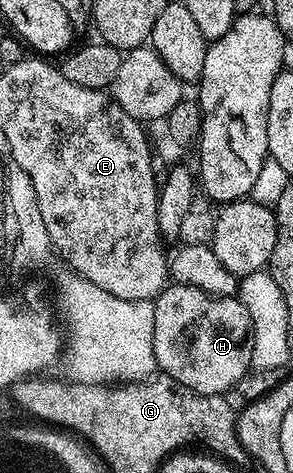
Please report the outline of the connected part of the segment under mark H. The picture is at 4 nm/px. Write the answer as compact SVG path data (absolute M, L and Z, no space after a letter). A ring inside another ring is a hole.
M170 284L153 301L155 335L153 350L157 368L193 393L225 395L253 365L253 324L242 301L233 297L213 297L190 285Z

